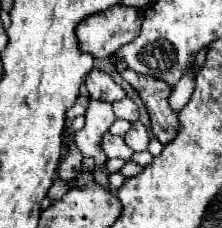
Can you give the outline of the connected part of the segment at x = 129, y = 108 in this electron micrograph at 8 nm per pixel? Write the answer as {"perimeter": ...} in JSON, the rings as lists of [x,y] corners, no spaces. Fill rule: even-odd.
{"perimeter":[[[128,96],[118,100],[118,102],[114,102],[114,114],[116,114],[116,118],[124,118],[128,122],[138,120],[138,108],[136,108],[134,100],[130,100]]]}

